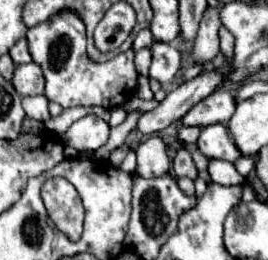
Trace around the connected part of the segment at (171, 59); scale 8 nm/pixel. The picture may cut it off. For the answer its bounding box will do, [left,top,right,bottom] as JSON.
[150,41,180,87]

